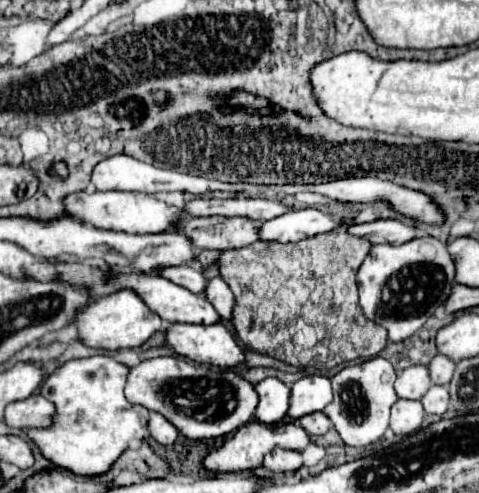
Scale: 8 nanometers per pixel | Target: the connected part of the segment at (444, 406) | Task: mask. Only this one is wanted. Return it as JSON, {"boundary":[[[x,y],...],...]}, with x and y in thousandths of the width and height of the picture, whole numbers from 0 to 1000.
{"boundary":[[[906,779],[885,803],[881,803],[881,819],[885,819],[885,832],[894,840],[914,840],[923,844],[931,832],[935,832],[935,815],[939,815],[939,799],[931,791],[931,783],[914,783]]]}

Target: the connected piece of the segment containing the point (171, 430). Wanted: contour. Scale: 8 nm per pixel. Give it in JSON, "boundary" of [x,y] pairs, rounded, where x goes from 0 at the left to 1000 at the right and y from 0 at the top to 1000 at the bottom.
{"boundary":[[[313,836],[313,860],[309,864],[313,864],[317,888],[334,901],[363,901],[372,880],[376,880],[372,868],[355,852],[338,848],[338,840],[330,840],[330,836]]]}

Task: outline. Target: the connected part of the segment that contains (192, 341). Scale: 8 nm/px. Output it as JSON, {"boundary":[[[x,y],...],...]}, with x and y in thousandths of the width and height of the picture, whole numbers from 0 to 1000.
{"boundary":[[[363,653],[347,673],[347,698],[376,722],[418,738],[459,746],[497,742],[509,730],[505,706],[468,657],[372,657]]]}

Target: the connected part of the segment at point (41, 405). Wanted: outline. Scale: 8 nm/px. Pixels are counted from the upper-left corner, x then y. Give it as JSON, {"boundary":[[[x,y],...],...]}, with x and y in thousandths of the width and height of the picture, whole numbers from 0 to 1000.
{"boundary":[[[67,799],[54,811],[13,824],[8,856],[25,868],[96,868],[109,840],[113,824],[88,799]]]}

